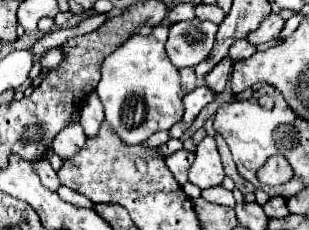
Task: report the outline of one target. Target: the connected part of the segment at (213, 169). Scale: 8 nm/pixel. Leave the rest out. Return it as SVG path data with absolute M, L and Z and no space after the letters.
M204 137L196 147L196 159L190 167L188 181L198 185L200 189L208 189L220 185L224 179L224 169L220 163L220 155L214 143L214 137Z

